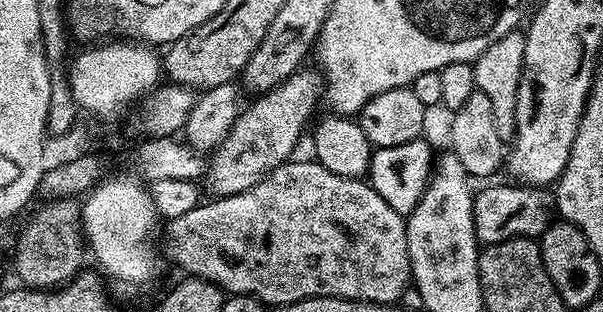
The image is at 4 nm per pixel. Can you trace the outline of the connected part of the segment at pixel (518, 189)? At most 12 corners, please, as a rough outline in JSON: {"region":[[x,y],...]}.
{"region":[[484,185],[473,204],[484,247],[542,235],[550,189]]}

